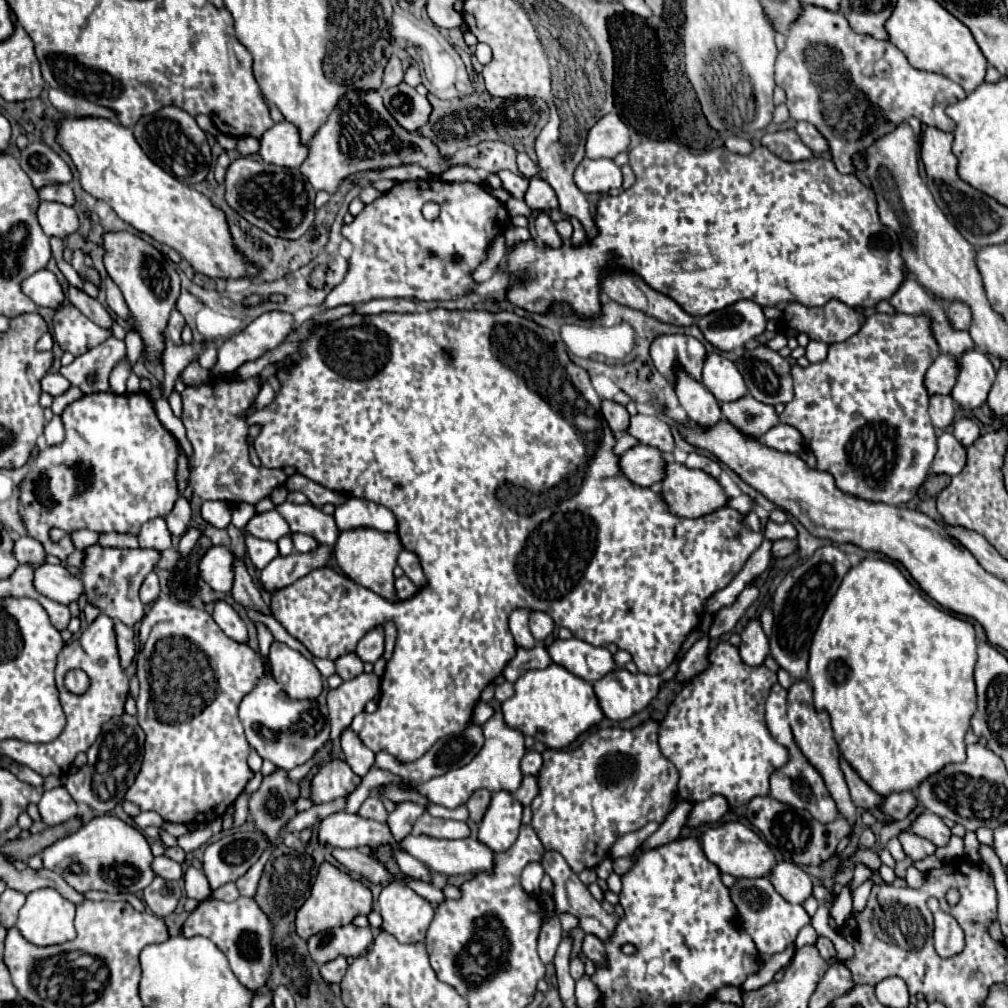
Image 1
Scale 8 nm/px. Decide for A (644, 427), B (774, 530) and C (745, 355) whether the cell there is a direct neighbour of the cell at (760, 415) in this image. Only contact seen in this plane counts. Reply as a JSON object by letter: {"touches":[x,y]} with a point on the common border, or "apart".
{"A":"apart","B":"apart","C":{"touches":[760,401]}}

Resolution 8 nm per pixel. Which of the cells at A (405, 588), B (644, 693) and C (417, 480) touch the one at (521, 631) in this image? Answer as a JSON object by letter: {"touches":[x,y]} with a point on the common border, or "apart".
{"A":"apart","B":"apart","C":{"touches":[508,624]}}

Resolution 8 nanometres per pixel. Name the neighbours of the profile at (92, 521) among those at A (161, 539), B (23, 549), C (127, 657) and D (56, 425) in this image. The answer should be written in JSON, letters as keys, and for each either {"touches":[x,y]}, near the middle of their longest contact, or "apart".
{"A":{"touches":[148,522]},"B":{"touches":[38,541]},"C":"apart","D":{"touches":[63,428]}}

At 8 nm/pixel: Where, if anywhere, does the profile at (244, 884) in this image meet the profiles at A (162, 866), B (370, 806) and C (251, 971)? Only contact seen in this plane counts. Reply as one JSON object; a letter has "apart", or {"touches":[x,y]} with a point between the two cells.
{"A":"apart","B":"apart","C":{"touches":[246,896]}}

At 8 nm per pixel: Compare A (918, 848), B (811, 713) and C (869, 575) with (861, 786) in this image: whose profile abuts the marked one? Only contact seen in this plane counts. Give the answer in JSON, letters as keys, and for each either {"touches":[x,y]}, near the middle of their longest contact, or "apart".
{"A":"apart","B":{"touches":[845,781]},"C":{"touches":[860,776]}}

